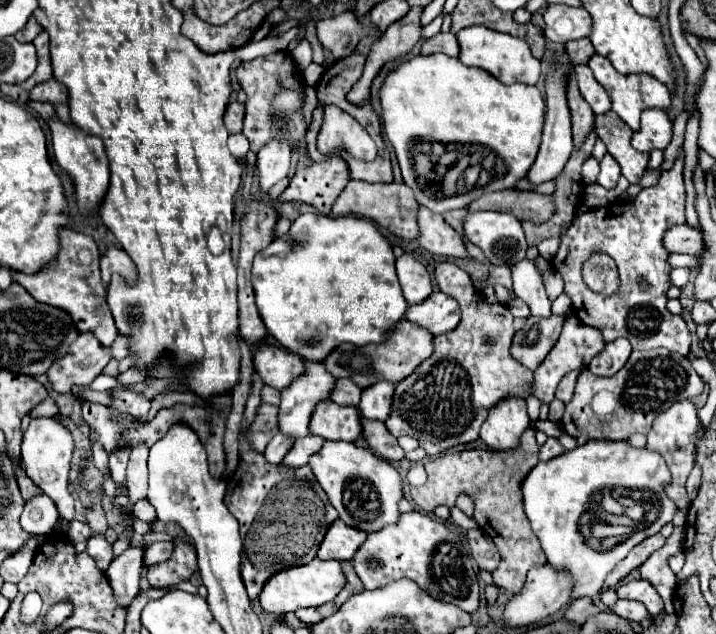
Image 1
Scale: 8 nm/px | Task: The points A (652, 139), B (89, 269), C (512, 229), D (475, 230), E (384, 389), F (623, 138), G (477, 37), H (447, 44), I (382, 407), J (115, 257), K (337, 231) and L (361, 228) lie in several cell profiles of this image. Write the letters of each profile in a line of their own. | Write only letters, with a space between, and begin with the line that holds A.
A
B
C D
E I
F
G
H
J
K L

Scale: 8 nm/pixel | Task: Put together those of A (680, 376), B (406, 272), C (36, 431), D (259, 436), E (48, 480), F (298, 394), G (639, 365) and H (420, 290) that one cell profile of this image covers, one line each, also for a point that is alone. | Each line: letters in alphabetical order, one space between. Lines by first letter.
A G
B H
C E
D
F

